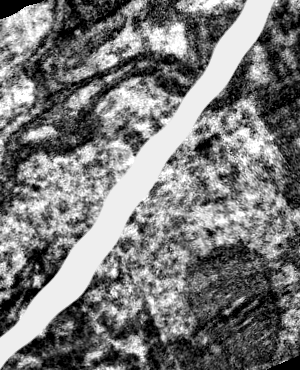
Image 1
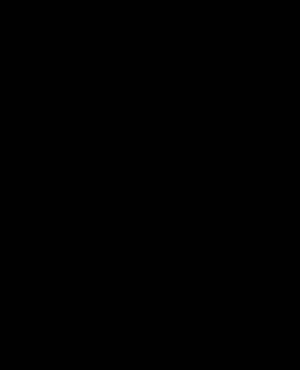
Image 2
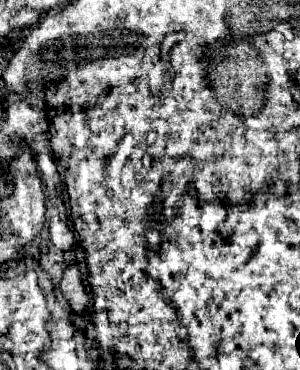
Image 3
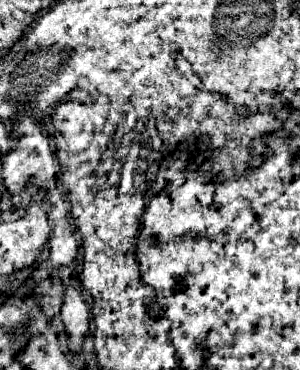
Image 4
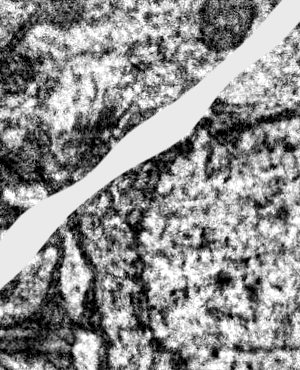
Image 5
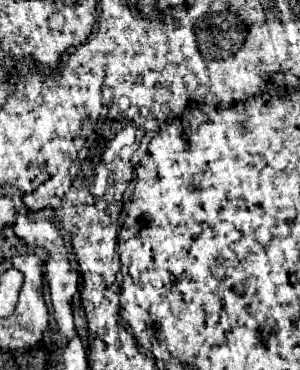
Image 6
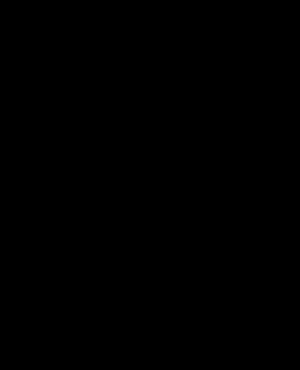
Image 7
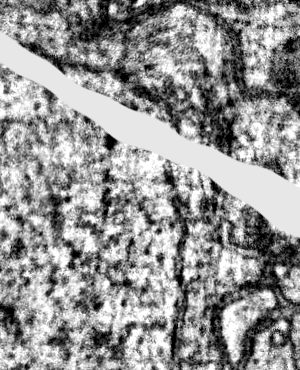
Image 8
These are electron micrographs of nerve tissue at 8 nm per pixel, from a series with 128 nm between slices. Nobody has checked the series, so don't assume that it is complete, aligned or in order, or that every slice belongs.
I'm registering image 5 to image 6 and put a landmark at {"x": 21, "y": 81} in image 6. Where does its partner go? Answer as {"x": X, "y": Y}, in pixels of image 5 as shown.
{"x": 14, "y": 75}

